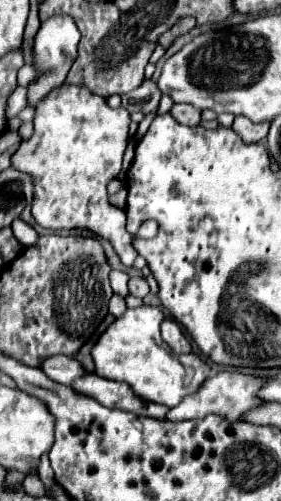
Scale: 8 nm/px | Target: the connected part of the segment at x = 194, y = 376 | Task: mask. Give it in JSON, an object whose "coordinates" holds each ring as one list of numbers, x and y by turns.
{"coordinates":[[142,305,137,309,127,309,119,319,115,319,93,347,95,373,127,383,137,397,165,407,175,407,185,395,191,395,205,381,209,365,199,359,199,355,175,355,159,335,159,325,163,313,155,306]]}

